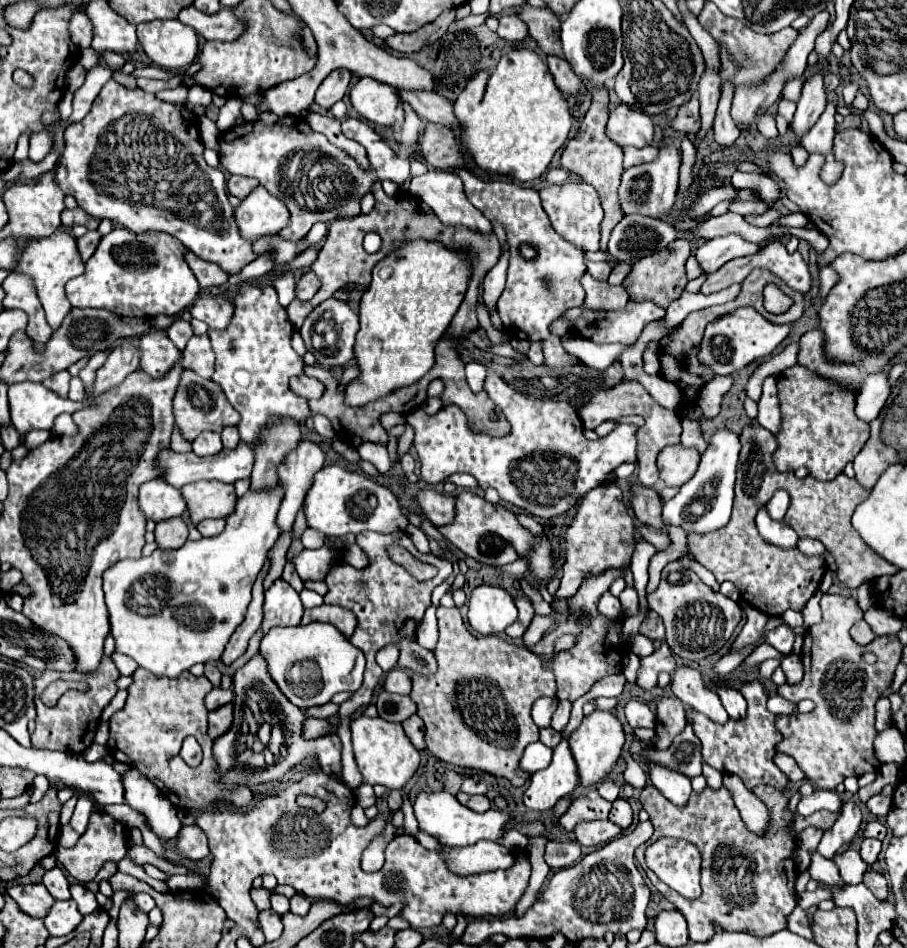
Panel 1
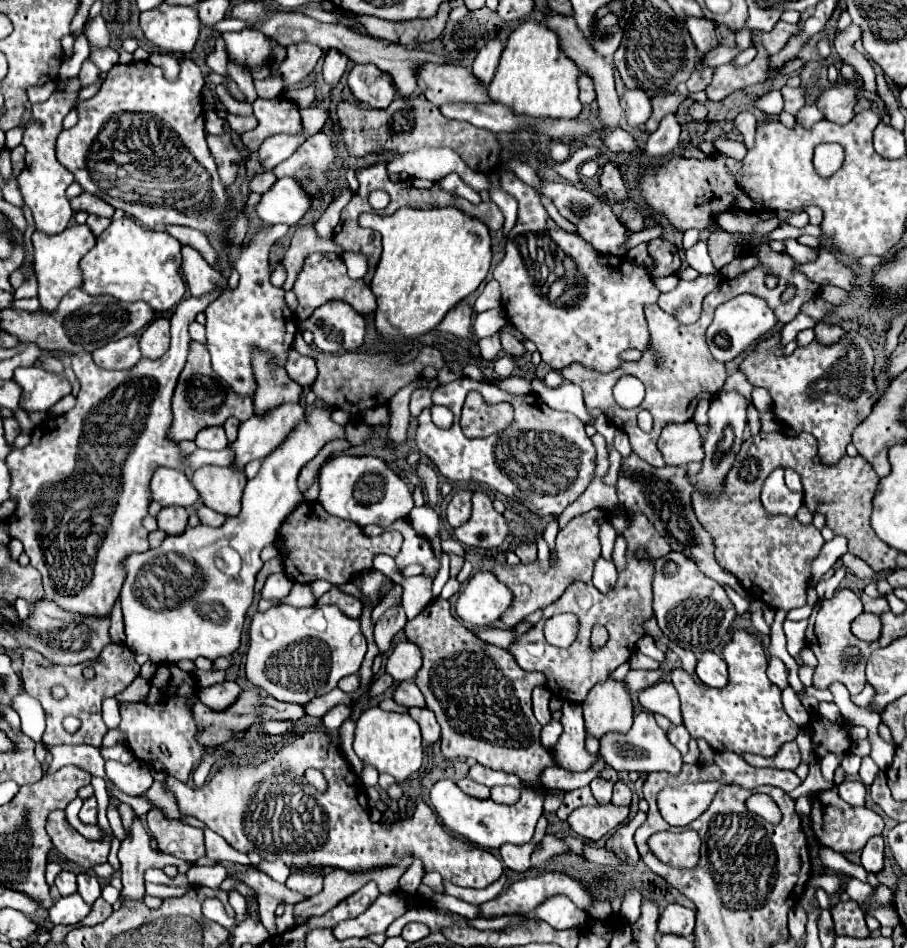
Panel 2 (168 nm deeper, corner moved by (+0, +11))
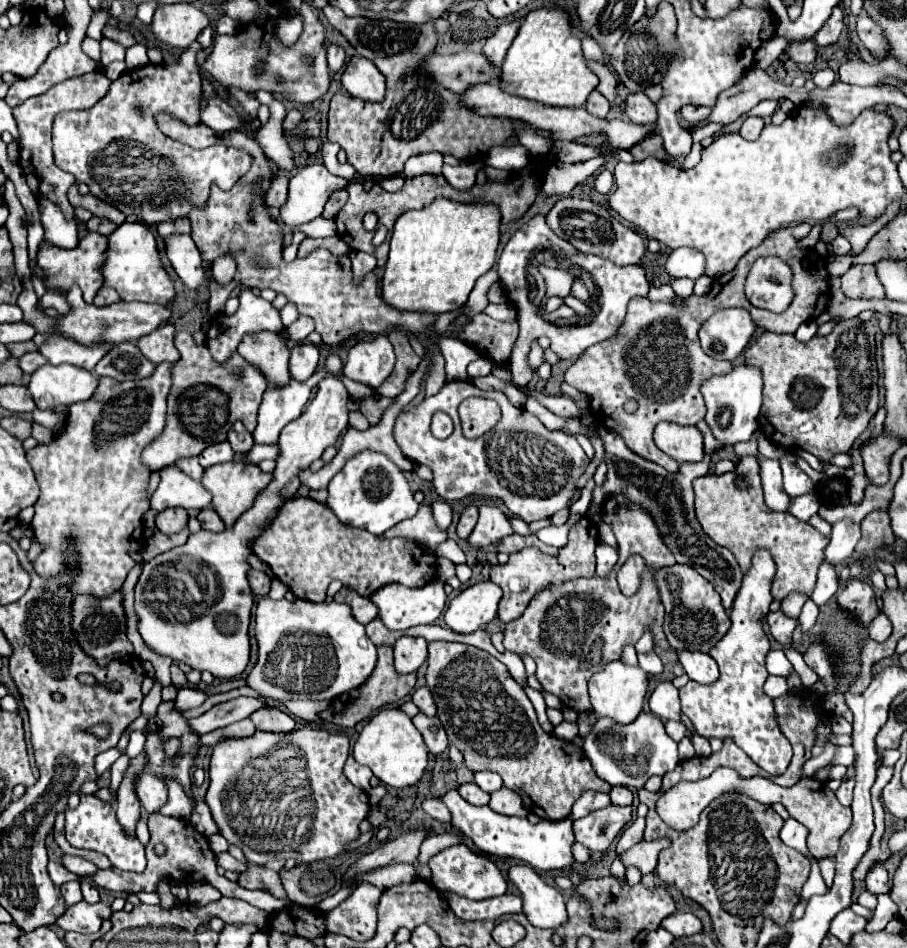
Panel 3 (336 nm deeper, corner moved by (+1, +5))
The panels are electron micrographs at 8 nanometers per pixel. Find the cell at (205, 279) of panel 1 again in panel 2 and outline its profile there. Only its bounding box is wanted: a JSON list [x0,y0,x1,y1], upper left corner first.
[165,226,217,266]

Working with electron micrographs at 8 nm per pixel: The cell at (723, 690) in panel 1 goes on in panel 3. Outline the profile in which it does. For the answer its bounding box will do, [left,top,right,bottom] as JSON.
[678,650,720,684]

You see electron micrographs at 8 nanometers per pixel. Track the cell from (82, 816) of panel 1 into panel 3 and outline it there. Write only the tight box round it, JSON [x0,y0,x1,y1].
[64,794,146,872]

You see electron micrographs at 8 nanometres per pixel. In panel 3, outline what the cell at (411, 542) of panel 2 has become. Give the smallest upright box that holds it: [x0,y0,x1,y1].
[384,502,448,550]

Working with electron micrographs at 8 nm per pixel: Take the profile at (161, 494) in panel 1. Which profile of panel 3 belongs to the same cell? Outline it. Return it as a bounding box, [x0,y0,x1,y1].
[150,466,212,512]

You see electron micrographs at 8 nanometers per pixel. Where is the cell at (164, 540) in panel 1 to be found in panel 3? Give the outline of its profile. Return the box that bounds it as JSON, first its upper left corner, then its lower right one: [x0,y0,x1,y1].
[156,508,188,534]

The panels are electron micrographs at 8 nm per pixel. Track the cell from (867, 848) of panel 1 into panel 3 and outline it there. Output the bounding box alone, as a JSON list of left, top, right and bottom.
[866,864,890,896]

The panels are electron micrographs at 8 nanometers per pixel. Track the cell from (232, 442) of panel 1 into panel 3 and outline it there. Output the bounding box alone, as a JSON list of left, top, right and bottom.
[228,422,254,454]

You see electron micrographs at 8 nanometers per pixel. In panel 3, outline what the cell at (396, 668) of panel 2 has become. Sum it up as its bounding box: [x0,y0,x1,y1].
[394,636,428,674]

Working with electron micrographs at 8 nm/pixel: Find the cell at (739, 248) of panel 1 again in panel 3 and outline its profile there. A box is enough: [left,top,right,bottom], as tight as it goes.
[664,248,704,278]

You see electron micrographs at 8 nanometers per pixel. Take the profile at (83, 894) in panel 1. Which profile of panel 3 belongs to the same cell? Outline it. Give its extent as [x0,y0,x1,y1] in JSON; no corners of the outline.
[80,880,100,904]

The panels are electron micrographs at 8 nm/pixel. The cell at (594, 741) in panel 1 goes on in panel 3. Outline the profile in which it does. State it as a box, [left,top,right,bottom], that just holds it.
[588,660,648,724]

